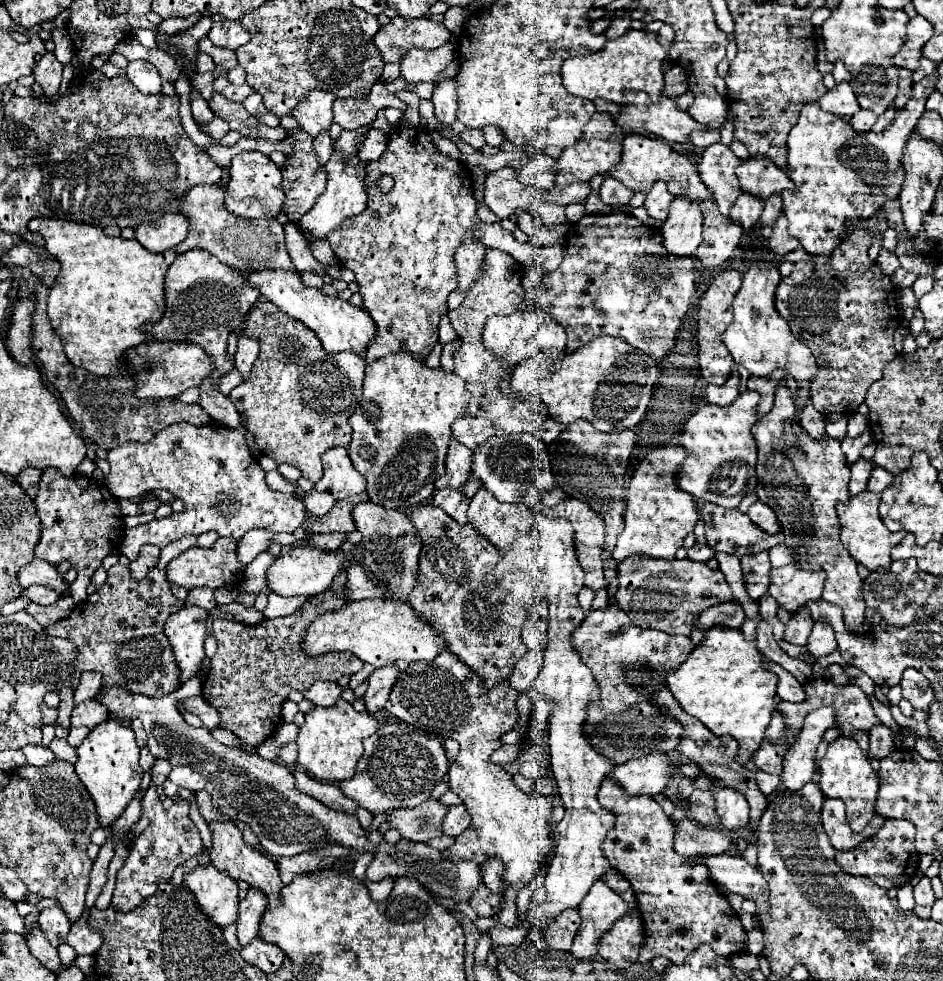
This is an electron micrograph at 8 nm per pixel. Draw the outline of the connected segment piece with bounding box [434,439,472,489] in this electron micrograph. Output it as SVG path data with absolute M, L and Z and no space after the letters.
M452 439L448 451L448 471L434 483L434 489L444 489L444 487L462 489L464 483L470 479L470 475L472 475L472 451L468 451L468 447Z

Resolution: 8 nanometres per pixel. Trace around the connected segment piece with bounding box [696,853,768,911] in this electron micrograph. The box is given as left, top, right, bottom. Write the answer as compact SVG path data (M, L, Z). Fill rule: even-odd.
M728 853L698 857L696 863L708 867L712 883L718 885L722 893L738 893L744 899L754 901L758 911L768 911L768 885L764 883L764 875L760 875L758 867L752 867L742 857L732 857Z

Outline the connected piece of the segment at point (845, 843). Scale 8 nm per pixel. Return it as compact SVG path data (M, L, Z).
M826 799L824 801L824 807L822 807L822 825L830 837L830 843L834 849L838 851L850 851L850 849L856 849L860 843L866 841L868 837L872 837L874 833L878 833L878 829L884 825L884 817L875 813L872 820L867 827L854 835L848 821L846 821L846 815L844 815L844 803L840 803L840 799L832 801L832 799Z

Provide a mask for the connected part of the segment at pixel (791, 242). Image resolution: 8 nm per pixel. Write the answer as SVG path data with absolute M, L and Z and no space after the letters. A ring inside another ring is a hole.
M780 215L780 219L774 223L772 227L772 235L770 235L770 251L774 255L786 255L794 249L800 247L800 243L796 243L796 239L792 239L792 235L788 235L788 219L784 215Z

